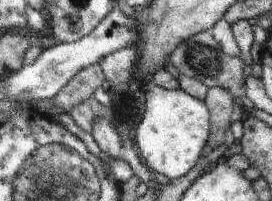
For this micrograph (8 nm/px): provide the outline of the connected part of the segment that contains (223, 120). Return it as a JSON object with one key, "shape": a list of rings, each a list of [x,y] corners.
{"shape":[[[211,87],[204,103],[212,115],[212,135],[209,135],[209,150],[220,147],[229,140],[228,129],[233,111],[233,97],[221,87]]]}

